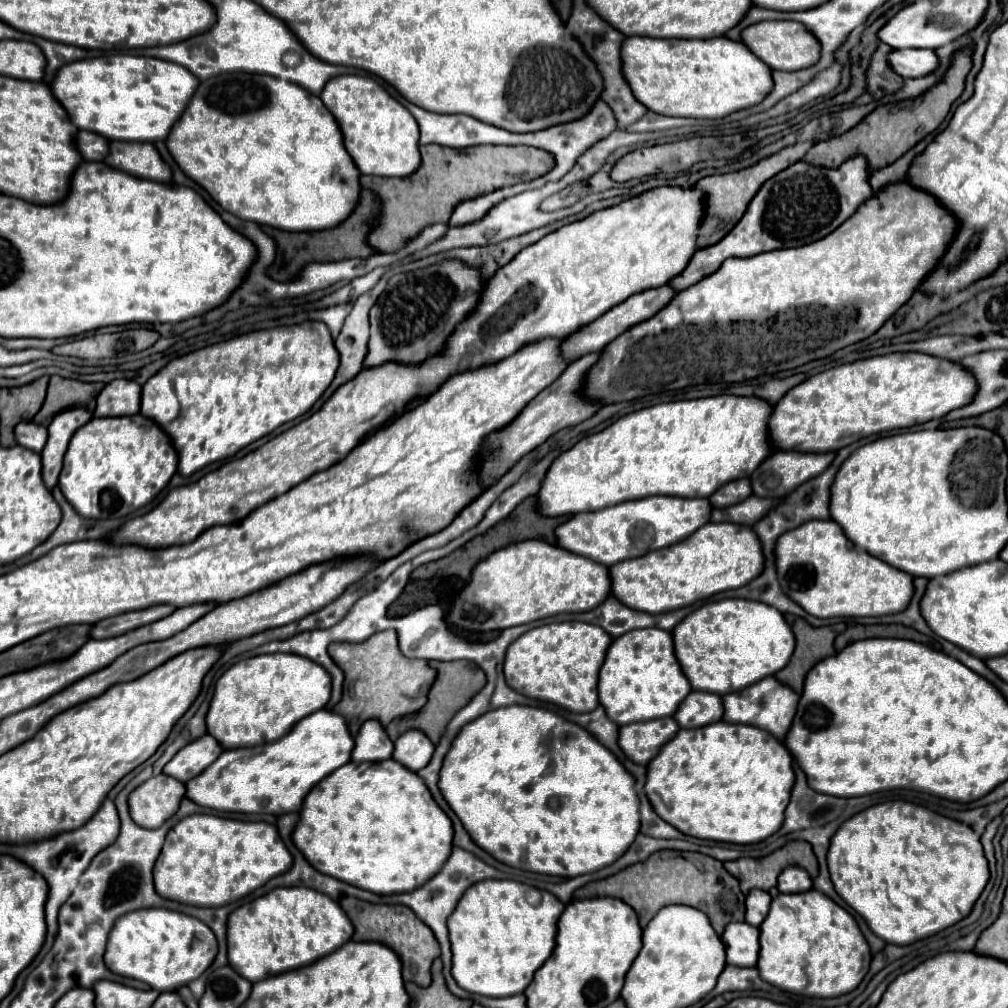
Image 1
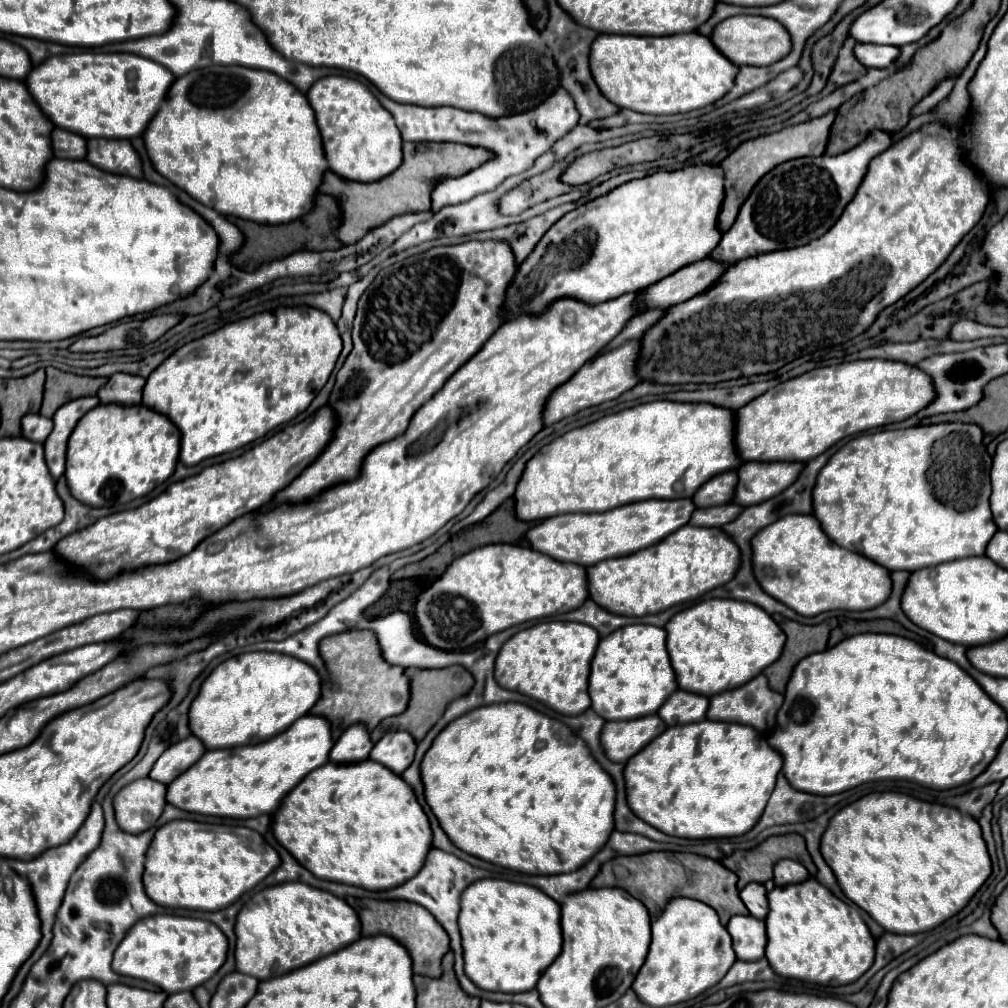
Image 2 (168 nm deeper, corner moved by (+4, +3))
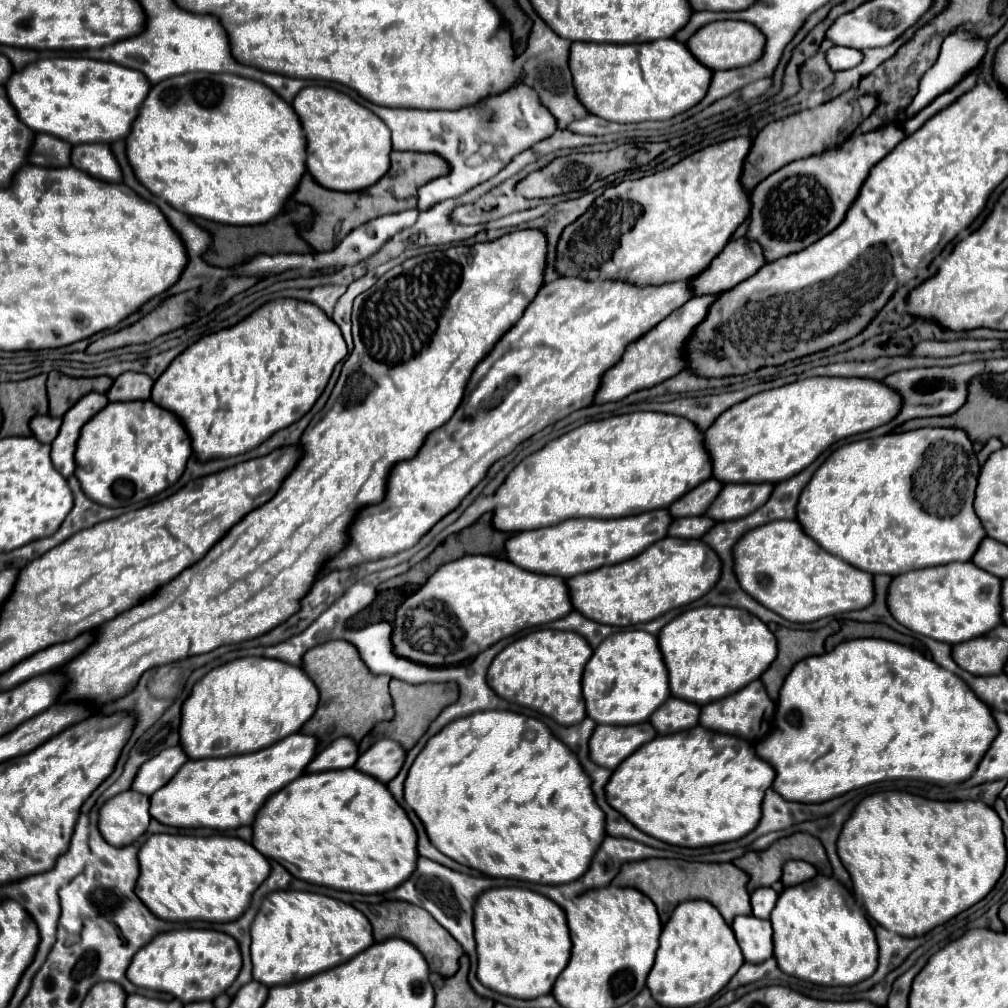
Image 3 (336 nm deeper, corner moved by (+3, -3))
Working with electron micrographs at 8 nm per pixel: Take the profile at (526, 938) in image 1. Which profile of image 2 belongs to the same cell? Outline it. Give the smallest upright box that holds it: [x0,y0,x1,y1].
[459,880,561,992]

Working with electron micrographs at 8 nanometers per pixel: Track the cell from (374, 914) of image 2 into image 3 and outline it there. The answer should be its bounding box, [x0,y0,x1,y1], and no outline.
[366,902,462,976]

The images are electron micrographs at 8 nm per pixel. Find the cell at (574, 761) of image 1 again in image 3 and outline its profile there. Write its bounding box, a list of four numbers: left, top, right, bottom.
[404,710,606,884]

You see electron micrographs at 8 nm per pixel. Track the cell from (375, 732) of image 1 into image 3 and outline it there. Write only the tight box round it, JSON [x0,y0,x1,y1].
[306,738,360,772]

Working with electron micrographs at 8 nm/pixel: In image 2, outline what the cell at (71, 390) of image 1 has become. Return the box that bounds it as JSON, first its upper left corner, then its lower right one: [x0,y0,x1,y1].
[41,366,107,418]

